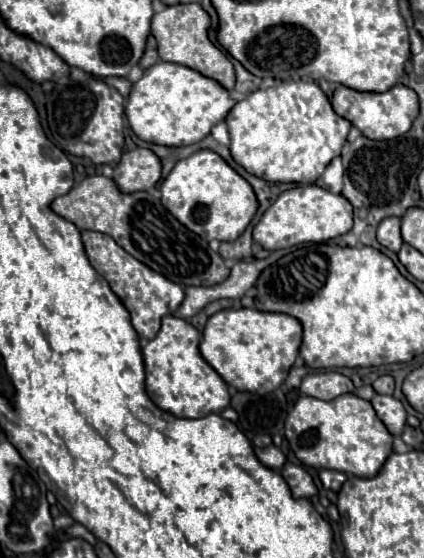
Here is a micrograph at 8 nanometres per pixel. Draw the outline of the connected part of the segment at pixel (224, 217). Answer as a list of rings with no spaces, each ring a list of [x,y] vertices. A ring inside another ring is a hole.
[[[209,149],[197,151],[173,167],[161,183],[161,203],[179,223],[207,241],[235,241],[257,211],[257,197],[251,185]]]

